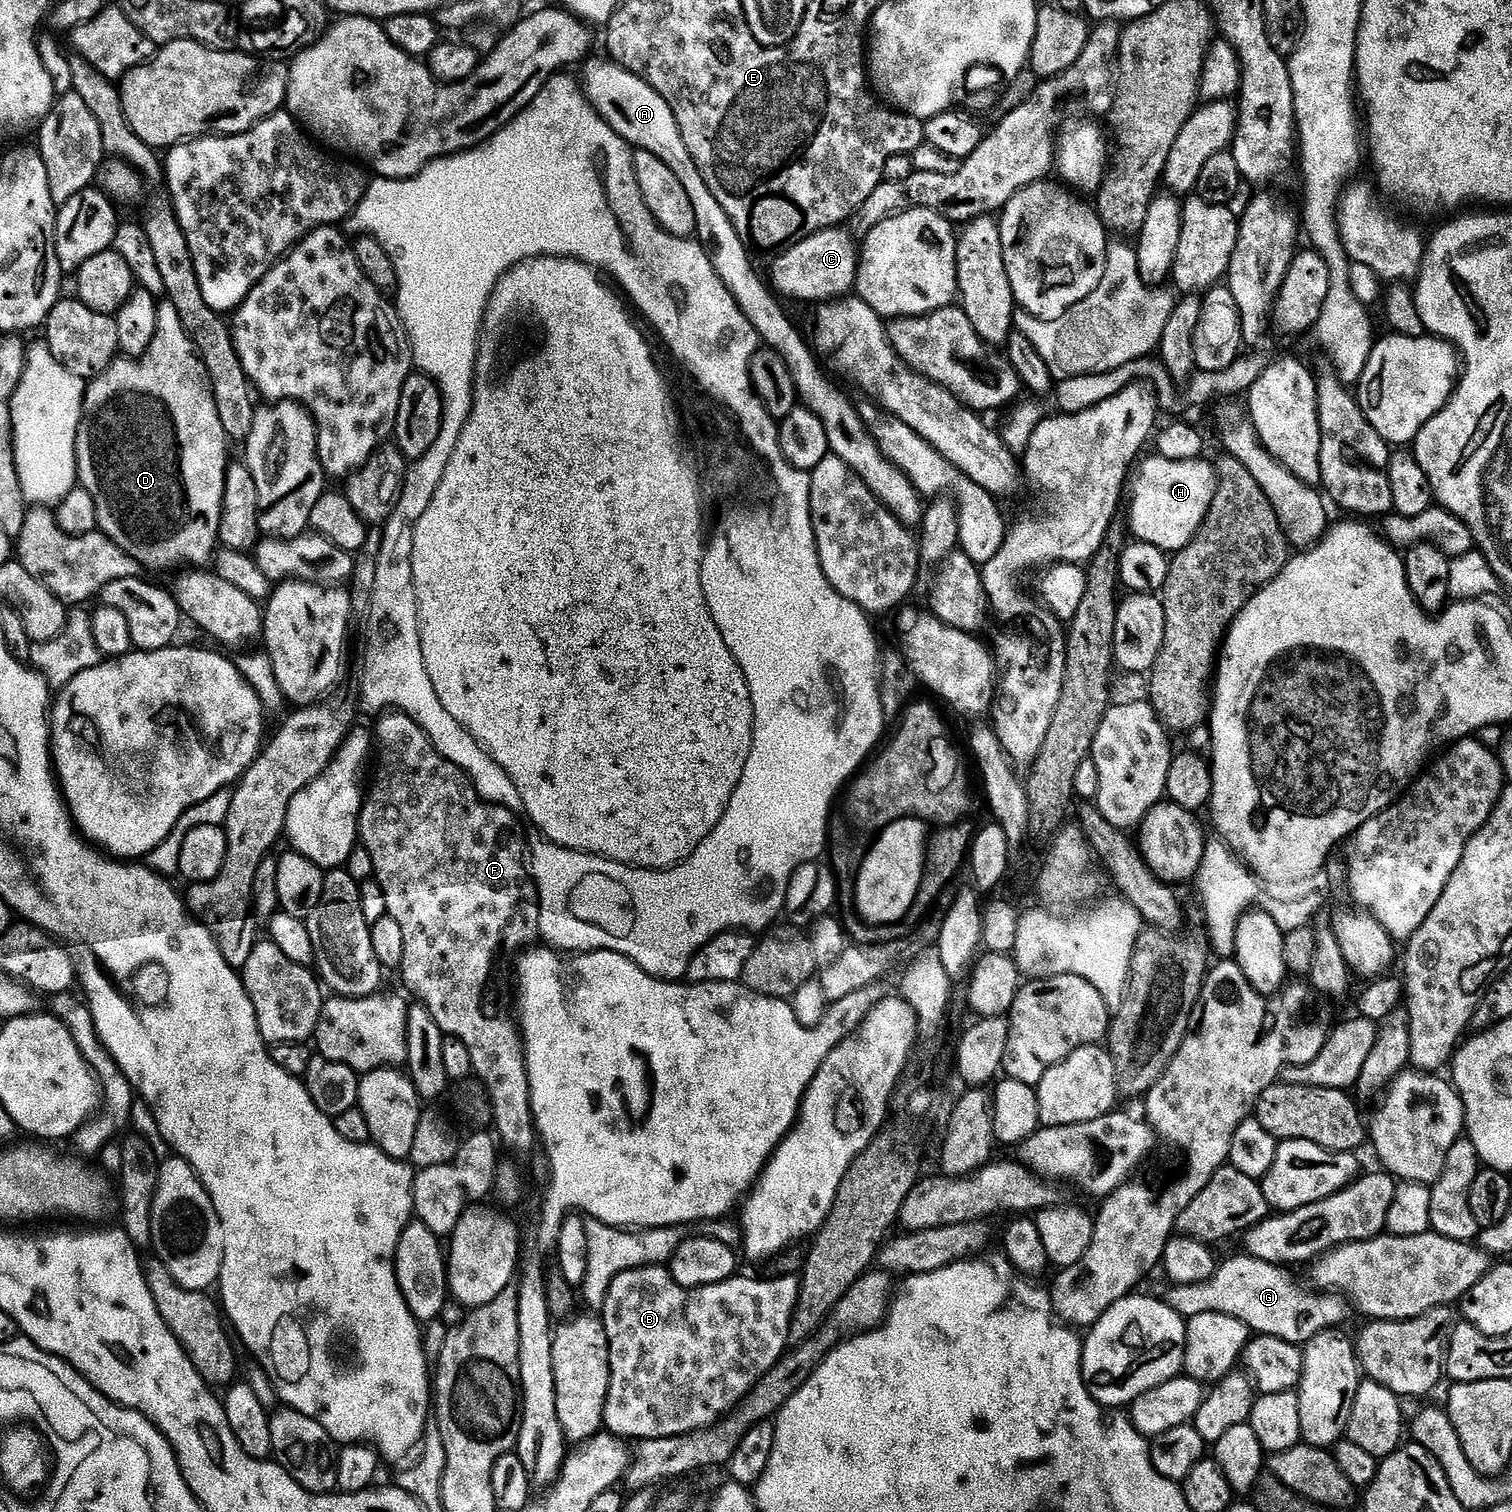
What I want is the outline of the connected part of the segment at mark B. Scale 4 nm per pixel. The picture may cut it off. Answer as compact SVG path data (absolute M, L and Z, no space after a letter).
M644 1266L620 1271L604 1300L602 1319L608 1335L613 1375L606 1398L604 1428L611 1435L632 1442L705 1432L720 1423L761 1378L780 1363L786 1352L784 1347L790 1344L792 1321L800 1303L801 1281L792 1276L751 1280L736 1274L714 1285L683 1288L667 1267L640 1267Z

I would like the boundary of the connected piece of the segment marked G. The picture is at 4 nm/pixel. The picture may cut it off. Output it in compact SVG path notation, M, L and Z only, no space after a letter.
M1247 1254L1232 1256L1228 1261L1217 1267L1215 1275L1202 1284L1172 1284L1169 1287L1166 1303L1170 1305L1179 1316L1189 1317L1194 1314L1226 1314L1230 1318L1238 1318L1256 1336L1273 1336L1282 1338L1291 1344L1305 1345L1312 1341L1318 1334L1339 1329L1340 1324L1348 1320L1350 1304L1343 1295L1321 1294L1319 1291L1307 1292L1294 1277L1287 1267L1271 1264Z

